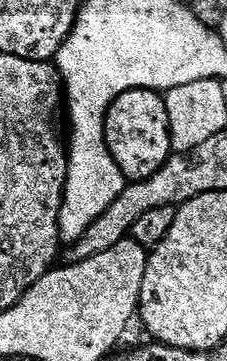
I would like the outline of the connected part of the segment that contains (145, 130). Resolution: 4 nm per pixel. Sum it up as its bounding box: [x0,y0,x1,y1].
[104,88,173,182]

